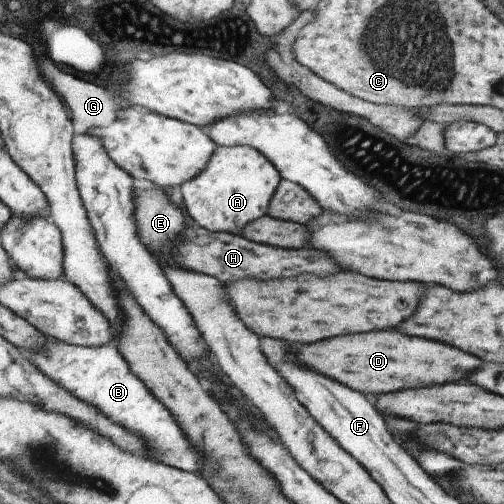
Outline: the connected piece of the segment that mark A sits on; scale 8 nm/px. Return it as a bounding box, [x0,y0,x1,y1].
[181,145,282,235]

